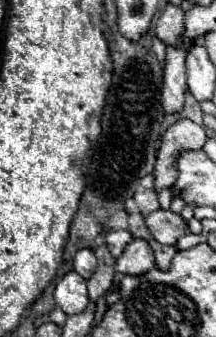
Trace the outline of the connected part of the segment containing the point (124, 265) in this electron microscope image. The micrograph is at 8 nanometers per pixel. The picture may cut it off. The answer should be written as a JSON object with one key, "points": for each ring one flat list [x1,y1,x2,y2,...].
{"points":[[134,238,132,244,124,250,124,254,116,260,116,272,130,274,130,276,142,276,148,270,154,268,154,254,148,242]]}

